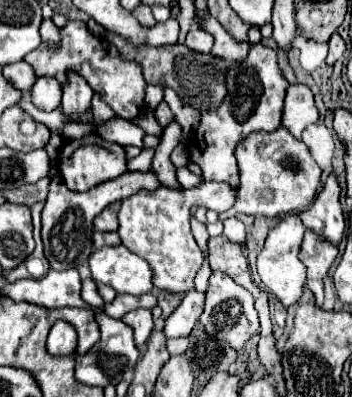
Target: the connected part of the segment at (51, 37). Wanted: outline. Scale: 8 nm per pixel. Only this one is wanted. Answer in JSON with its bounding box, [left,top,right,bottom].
[40,18,58,42]

